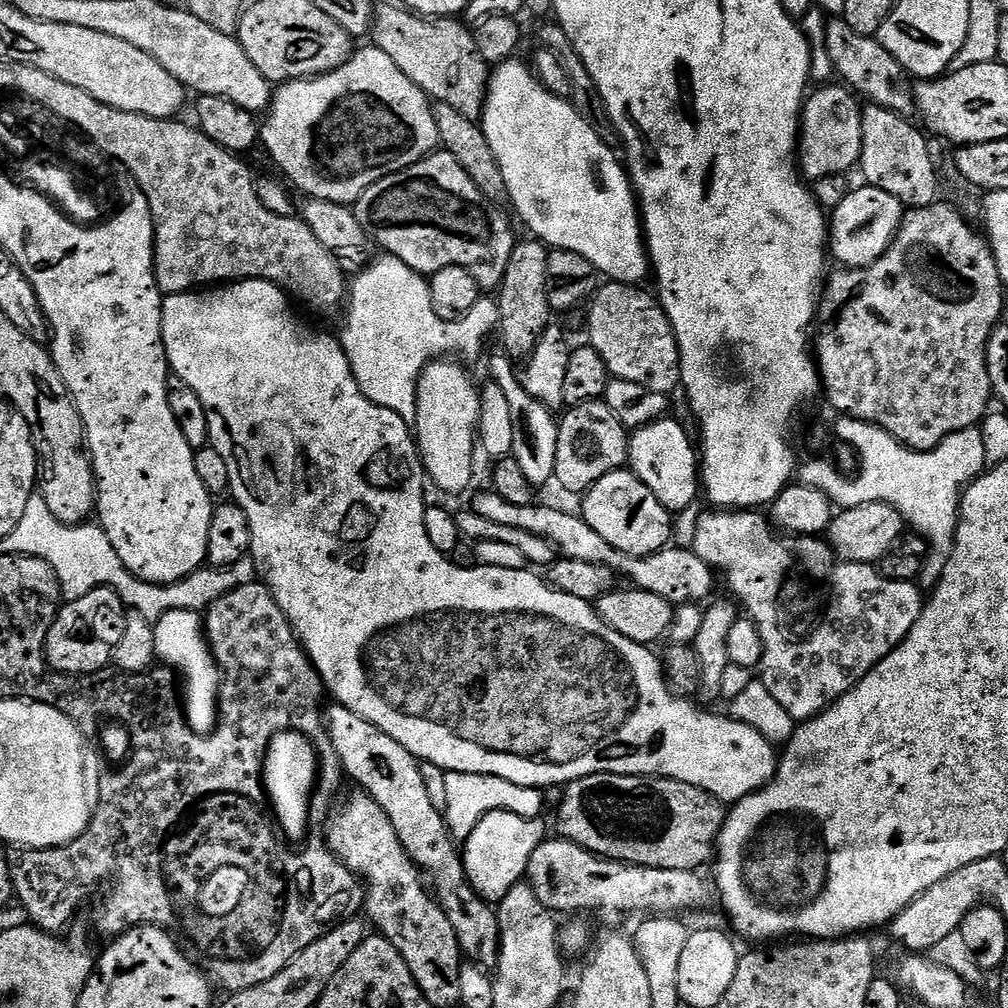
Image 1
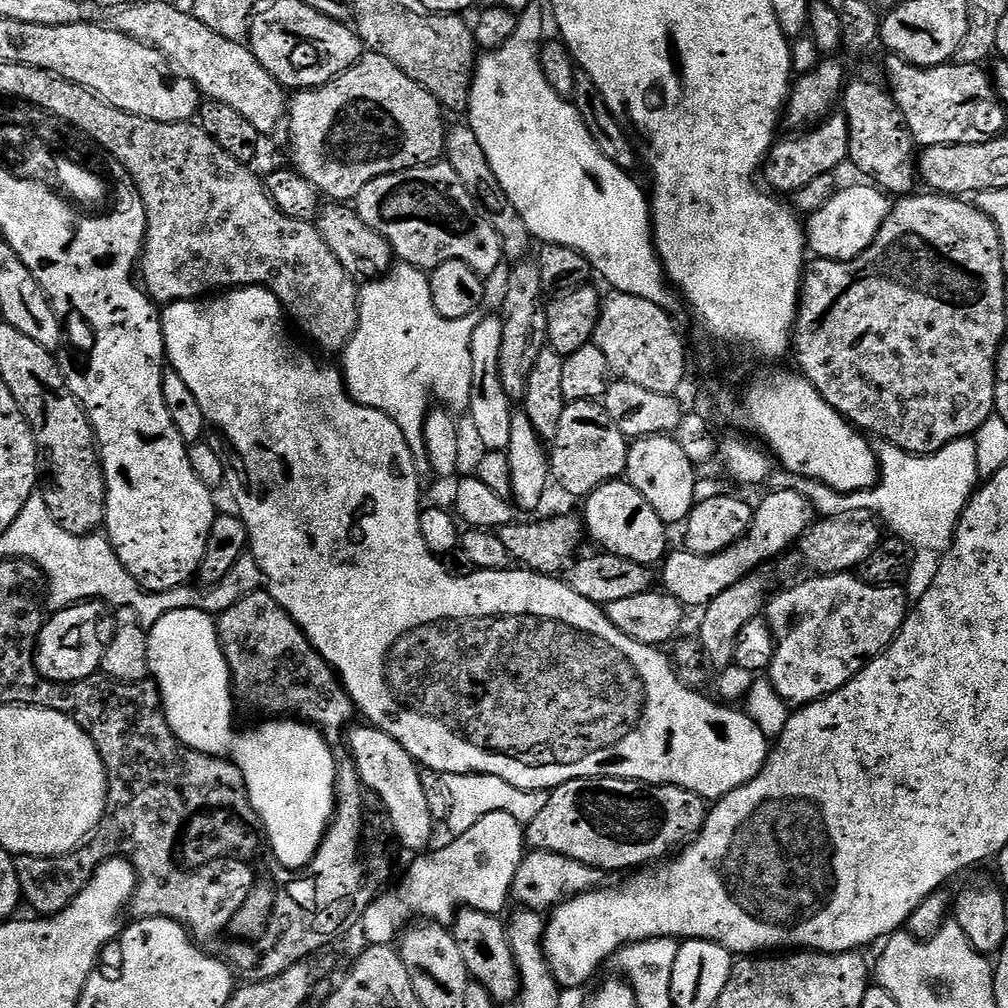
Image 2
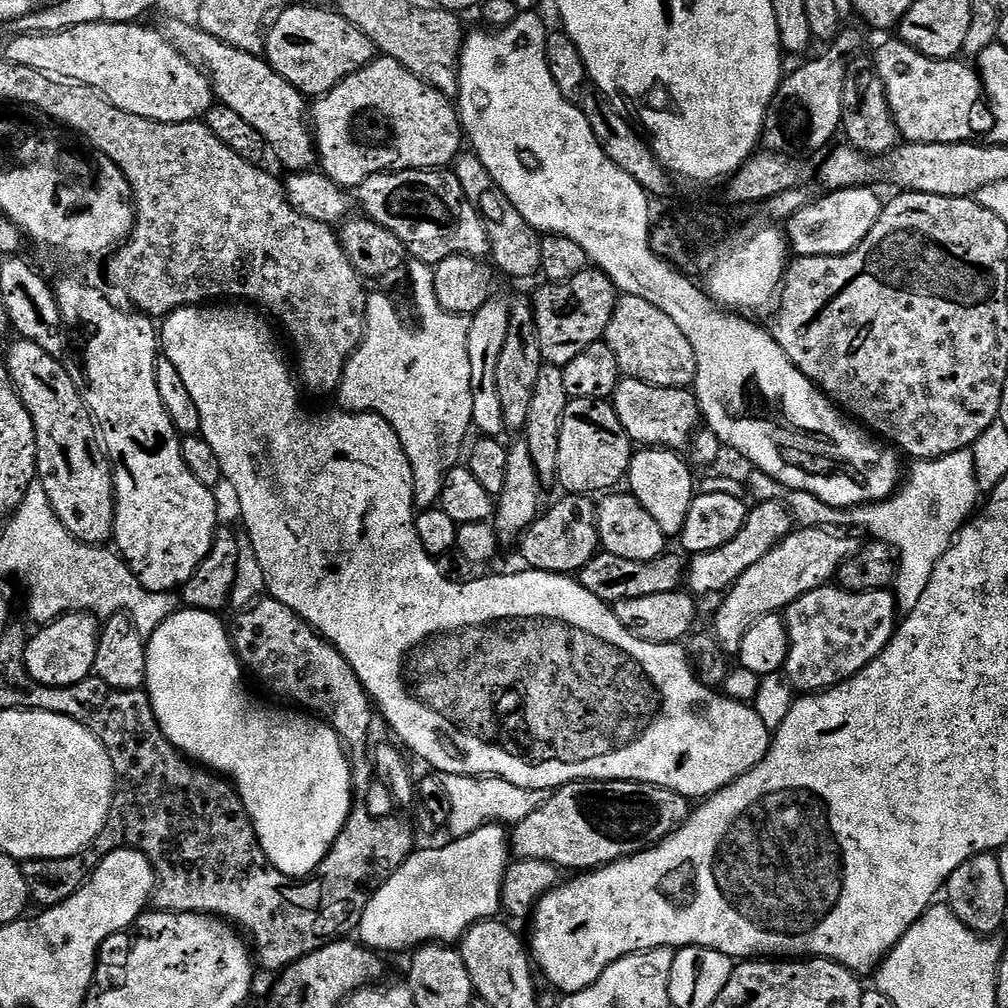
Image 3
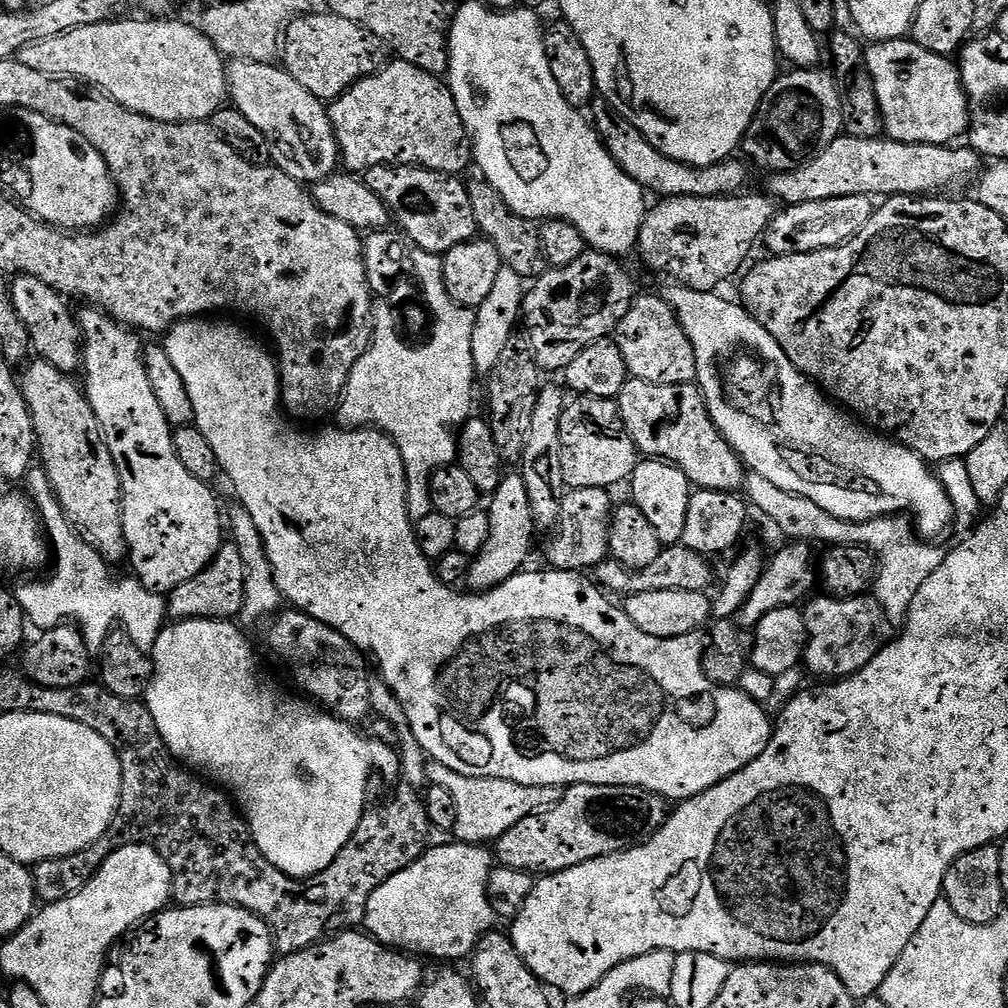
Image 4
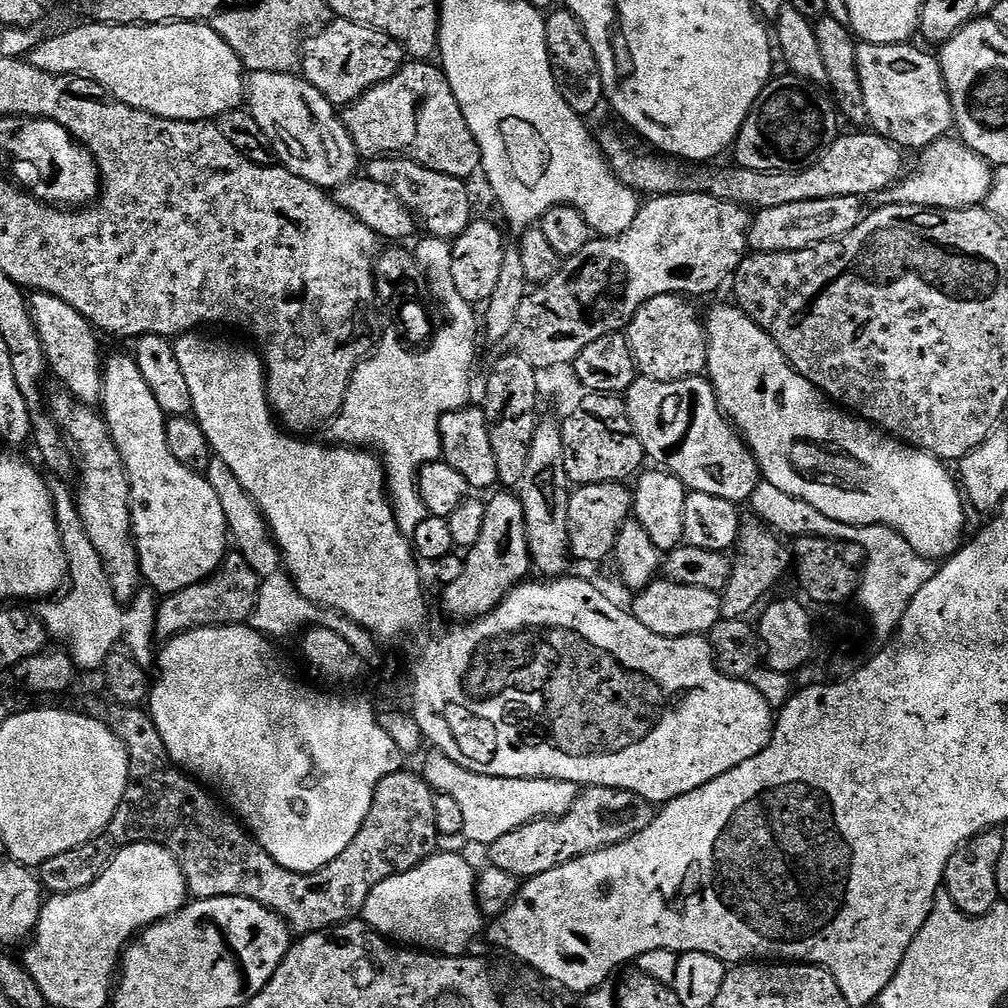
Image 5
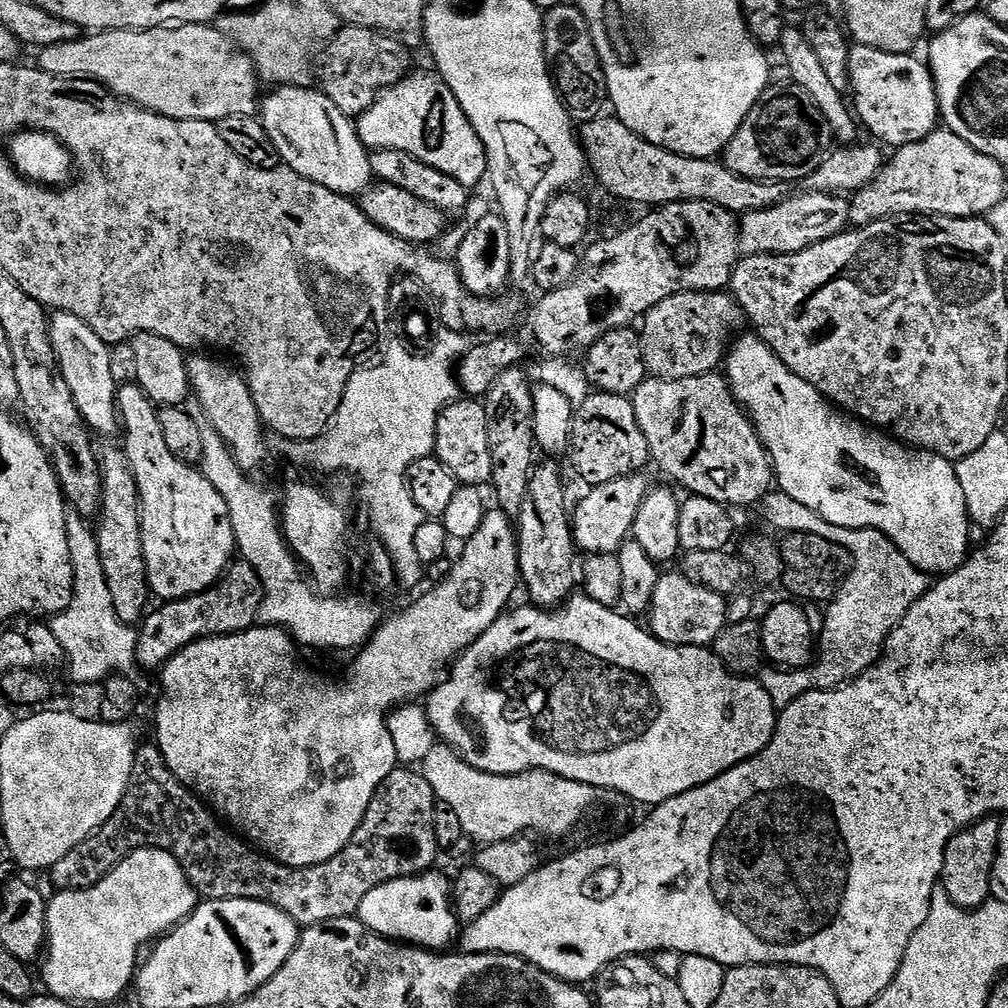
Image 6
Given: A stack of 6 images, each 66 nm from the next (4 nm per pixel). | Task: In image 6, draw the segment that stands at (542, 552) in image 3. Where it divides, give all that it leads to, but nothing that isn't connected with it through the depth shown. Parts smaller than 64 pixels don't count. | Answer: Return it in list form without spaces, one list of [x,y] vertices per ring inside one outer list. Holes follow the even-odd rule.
[[[639,471],[634,473],[633,476],[614,478],[614,482],[597,484],[587,489],[588,493],[581,498],[580,505],[577,508],[575,505],[574,511],[571,513],[572,536],[576,539],[576,547],[580,549],[581,553],[591,555],[619,553],[625,540],[631,537],[634,518],[638,518],[638,510],[642,510],[642,504],[646,502],[650,491],[650,483],[648,484],[644,475],[643,471]]]

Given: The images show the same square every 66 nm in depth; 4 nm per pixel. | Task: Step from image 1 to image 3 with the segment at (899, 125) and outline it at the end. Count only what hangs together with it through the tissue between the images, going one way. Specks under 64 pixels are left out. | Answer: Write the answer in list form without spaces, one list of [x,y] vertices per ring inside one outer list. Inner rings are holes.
[[[856,58],[848,64],[848,83],[844,85],[844,122],[842,136],[851,147],[873,158],[883,157],[897,147],[900,131],[892,121],[890,102],[882,78],[878,78],[873,61]]]

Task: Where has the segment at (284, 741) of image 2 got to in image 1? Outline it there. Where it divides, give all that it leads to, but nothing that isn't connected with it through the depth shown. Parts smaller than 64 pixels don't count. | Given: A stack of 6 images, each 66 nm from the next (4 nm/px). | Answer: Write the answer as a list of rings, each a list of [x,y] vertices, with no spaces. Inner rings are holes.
[[[170,610],[161,616],[154,624],[154,650],[161,665],[175,670],[182,677],[182,712],[188,727],[201,734],[211,733],[217,724],[221,674],[205,639],[201,613]],[[293,731],[280,732],[271,737],[267,744],[268,753],[265,751],[262,756],[262,783],[275,823],[285,837],[288,835],[292,840],[303,841],[309,831],[308,803],[312,800],[312,790],[314,792],[317,787],[316,752],[302,733]]]

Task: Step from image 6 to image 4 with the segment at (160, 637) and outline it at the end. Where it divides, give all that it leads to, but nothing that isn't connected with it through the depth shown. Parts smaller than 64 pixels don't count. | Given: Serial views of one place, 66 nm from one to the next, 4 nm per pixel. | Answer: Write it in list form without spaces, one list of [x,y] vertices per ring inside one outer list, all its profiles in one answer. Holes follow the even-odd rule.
[[[235,543],[220,545],[218,554],[190,582],[182,582],[173,592],[167,593],[167,619],[181,620],[226,620],[235,621],[246,598],[246,566],[242,566],[242,554]]]

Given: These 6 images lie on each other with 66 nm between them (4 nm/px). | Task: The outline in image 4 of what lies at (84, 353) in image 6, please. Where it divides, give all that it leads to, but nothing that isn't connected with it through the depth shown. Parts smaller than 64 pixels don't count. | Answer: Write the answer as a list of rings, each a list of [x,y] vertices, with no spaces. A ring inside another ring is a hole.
[[[16,276],[11,281],[10,291],[14,310],[18,310],[18,318],[22,318],[28,331],[31,351],[39,359],[50,362],[50,366],[69,374],[75,373],[75,368],[77,371],[82,364],[82,333],[77,317],[68,309],[69,301],[46,286],[46,282],[38,282],[38,278],[29,276]]]

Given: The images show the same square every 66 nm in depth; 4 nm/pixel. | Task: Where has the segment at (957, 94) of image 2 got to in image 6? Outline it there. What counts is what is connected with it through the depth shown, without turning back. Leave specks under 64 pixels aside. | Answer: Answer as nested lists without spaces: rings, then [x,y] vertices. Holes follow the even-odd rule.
[[[853,43],[848,50],[851,80],[850,100],[854,105],[855,115],[863,127],[864,124],[868,127],[870,135],[877,136],[877,138],[872,138],[879,141],[881,145],[889,144],[889,149],[892,150],[912,145],[914,142],[928,137],[929,134],[937,129],[940,122],[939,104],[932,71],[923,59],[918,60],[915,56],[907,52],[878,50],[874,46],[857,43]]]

